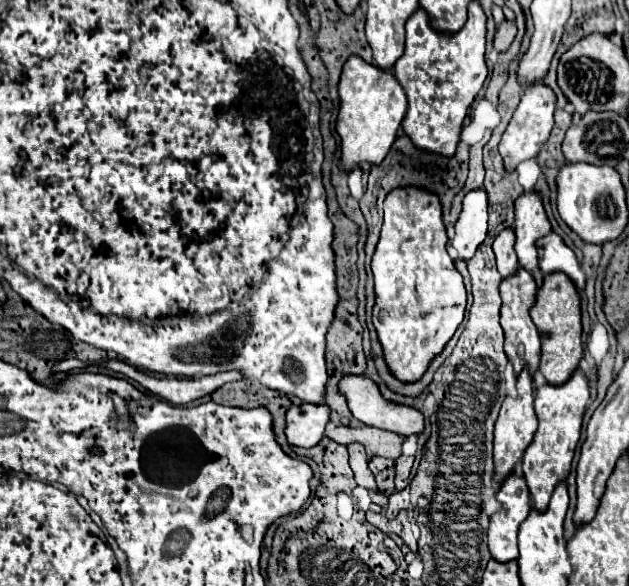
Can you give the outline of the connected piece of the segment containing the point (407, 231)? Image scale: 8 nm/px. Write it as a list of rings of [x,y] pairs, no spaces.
[[[396,188],[384,200],[384,226],[380,242],[372,258],[374,294],[376,304],[372,308],[372,324],[378,334],[378,342],[384,350],[384,360],[392,376],[404,384],[418,382],[428,370],[430,362],[444,350],[446,342],[454,336],[464,318],[466,290],[462,276],[458,274],[452,258],[448,256],[448,236],[442,222],[442,206],[436,194],[420,188]]]

